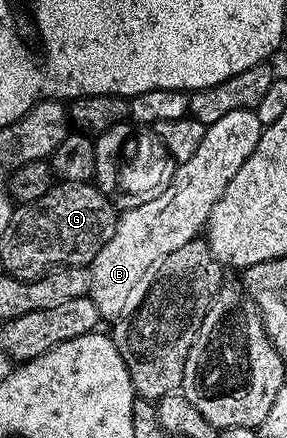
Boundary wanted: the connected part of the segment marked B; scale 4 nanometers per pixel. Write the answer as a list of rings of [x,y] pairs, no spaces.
[[[247,108],[231,110],[231,114],[206,127],[199,150],[195,150],[194,156],[187,158],[187,162],[178,164],[173,181],[163,194],[159,194],[159,198],[124,209],[118,215],[111,242],[99,250],[91,265],[88,291],[93,296],[98,317],[106,316],[109,322],[116,322],[141,307],[147,290],[157,281],[163,258],[202,235],[215,202],[219,202],[219,198],[223,198],[223,190],[227,190],[227,182],[231,182],[239,166],[251,158],[262,127],[256,111]]]

